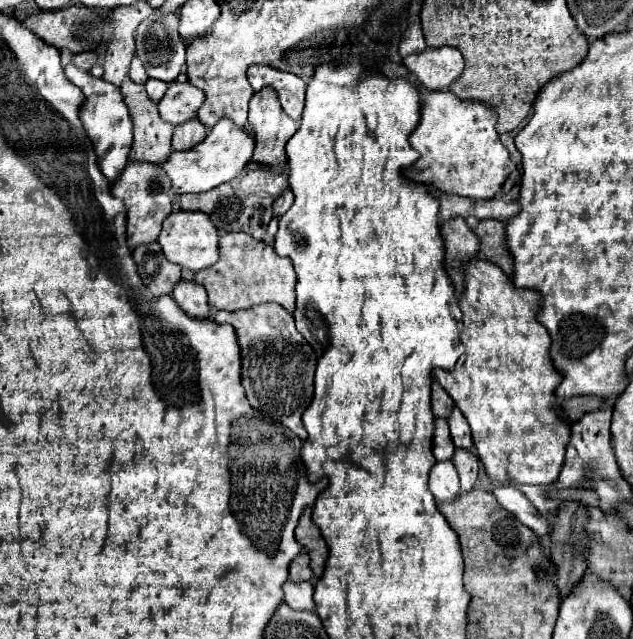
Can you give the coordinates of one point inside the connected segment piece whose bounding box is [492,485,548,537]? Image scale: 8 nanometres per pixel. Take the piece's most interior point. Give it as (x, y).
(511, 498)

